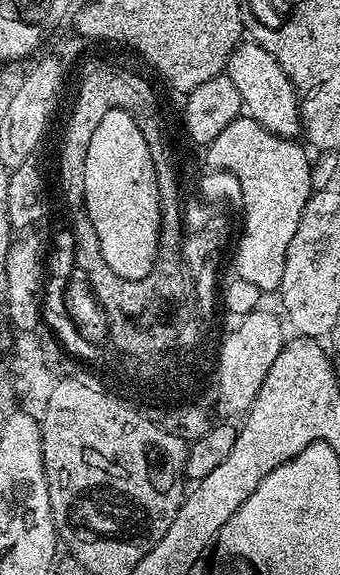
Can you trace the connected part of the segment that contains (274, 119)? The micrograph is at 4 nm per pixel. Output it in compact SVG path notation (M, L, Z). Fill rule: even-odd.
M242 43L229 56L227 76L235 83L244 112L254 117L267 131L280 137L296 138L302 132L301 107L297 88L287 79L287 71L279 67L275 55L256 43Z

